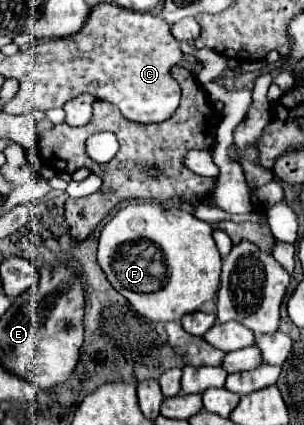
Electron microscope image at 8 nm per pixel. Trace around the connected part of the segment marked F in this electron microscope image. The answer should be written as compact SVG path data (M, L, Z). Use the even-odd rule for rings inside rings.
M130 203L128 207L120 209L120 211L104 225L104 229L102 229L102 233L100 233L100 239L98 239L98 263L100 263L102 271L106 273L108 281L112 283L112 287L114 287L120 295L124 295L140 315L144 315L146 319L152 319L152 321L162 321L162 323L166 323L166 321L180 321L186 313L194 313L194 311L198 311L206 301L212 301L212 299L216 297L216 291L218 291L218 285L220 285L220 267L222 267L222 263L220 263L220 253L218 253L216 243L214 243L214 239L212 239L212 227L210 227L208 223L196 219L192 213L186 213L186 211L182 211L182 209L164 209L164 207L158 205L158 203Z

